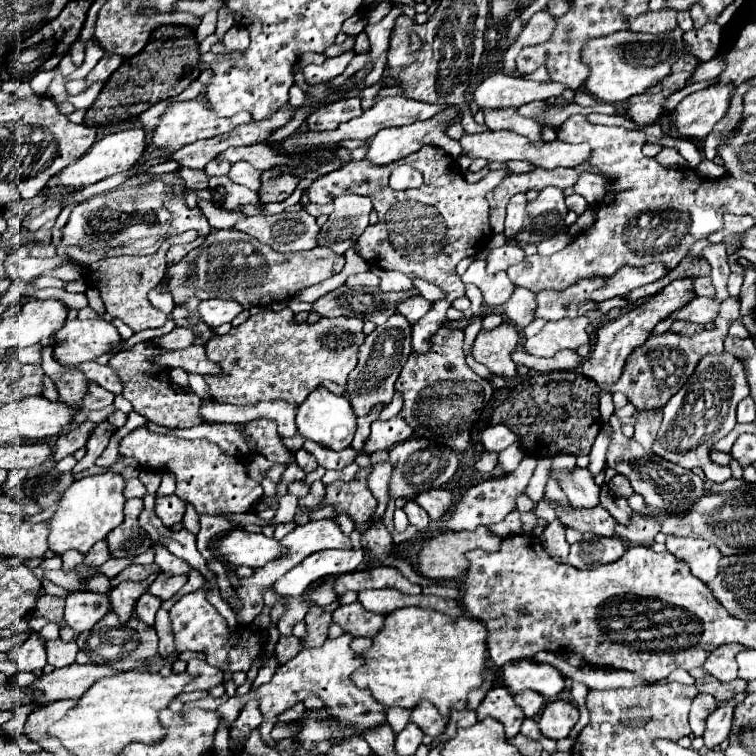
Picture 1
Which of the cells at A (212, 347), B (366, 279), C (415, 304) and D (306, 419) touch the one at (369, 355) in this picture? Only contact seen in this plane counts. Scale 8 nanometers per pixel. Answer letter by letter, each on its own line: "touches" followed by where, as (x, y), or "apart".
A: touches (357, 360)
B: apart
C: touches (405, 317)
D: touches (351, 406)

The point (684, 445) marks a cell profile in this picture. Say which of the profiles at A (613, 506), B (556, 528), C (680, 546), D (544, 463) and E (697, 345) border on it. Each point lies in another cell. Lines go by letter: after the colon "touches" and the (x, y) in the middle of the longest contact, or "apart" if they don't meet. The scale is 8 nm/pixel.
A: apart
B: apart
C: apart
D: apart
E: touches (693, 374)

